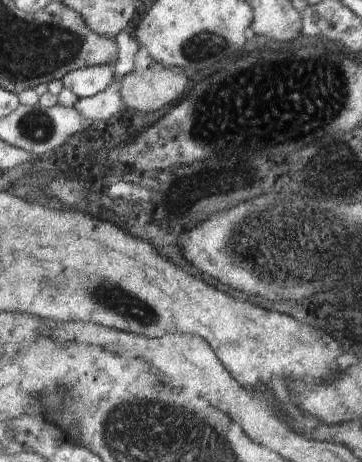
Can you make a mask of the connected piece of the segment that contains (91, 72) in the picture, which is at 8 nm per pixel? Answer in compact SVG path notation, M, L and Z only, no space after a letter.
M114 65L84 67L69 72L63 78L63 85L80 99L93 97L104 92L112 84L115 70Z

